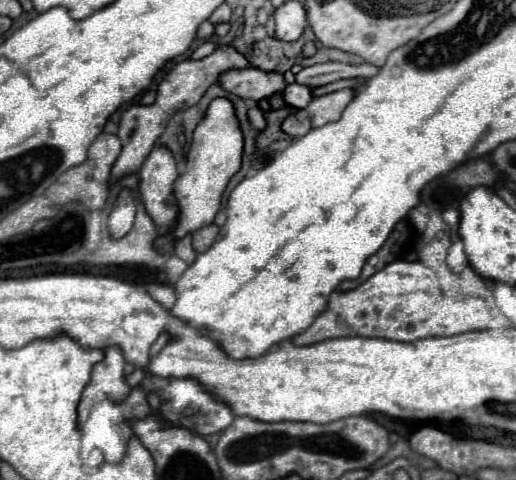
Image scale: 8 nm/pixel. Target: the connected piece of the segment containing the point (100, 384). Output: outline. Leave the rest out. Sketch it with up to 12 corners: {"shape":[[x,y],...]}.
{"shape":[[118,348],[104,350],[78,406],[80,426],[108,396],[122,400],[130,386]]}

